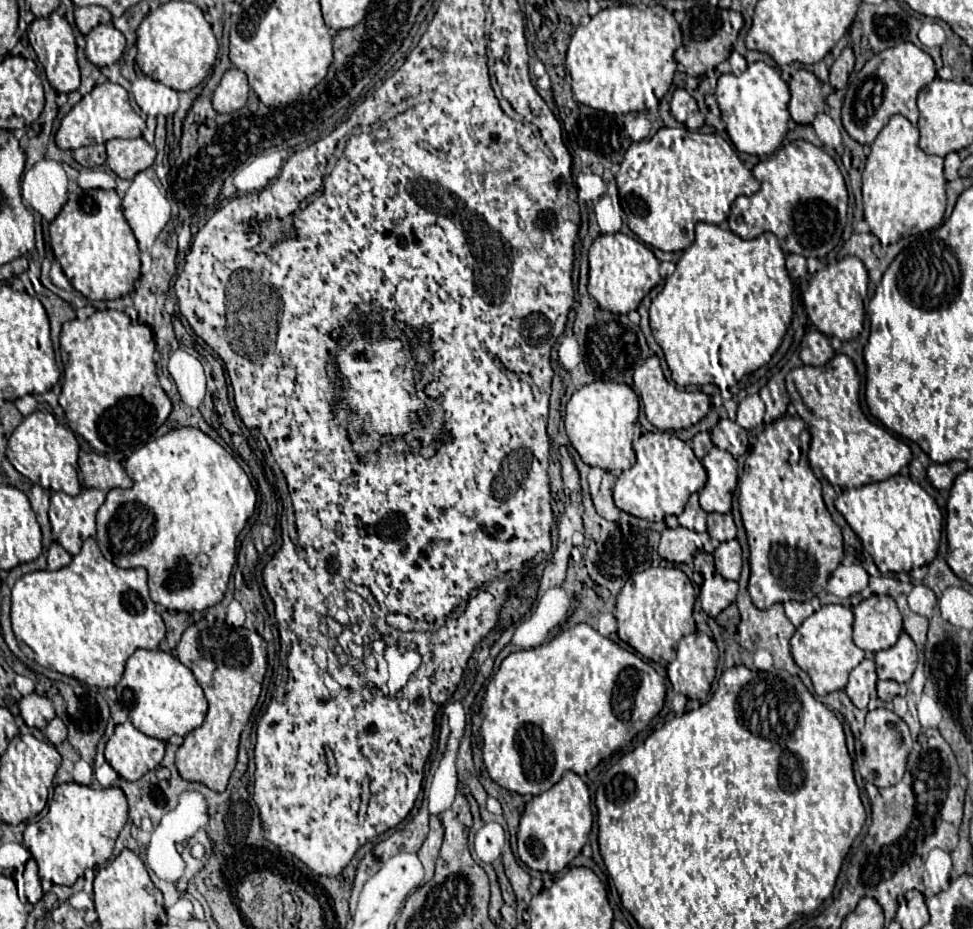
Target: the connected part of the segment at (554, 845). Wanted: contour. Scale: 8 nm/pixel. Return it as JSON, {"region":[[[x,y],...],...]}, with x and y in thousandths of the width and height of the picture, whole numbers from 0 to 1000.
{"region":[[[582,830],[578,839],[563,851],[551,856],[541,864],[532,890],[532,922],[549,938],[573,940],[578,938],[604,907],[610,879],[606,871],[606,854],[602,843],[588,830]]]}

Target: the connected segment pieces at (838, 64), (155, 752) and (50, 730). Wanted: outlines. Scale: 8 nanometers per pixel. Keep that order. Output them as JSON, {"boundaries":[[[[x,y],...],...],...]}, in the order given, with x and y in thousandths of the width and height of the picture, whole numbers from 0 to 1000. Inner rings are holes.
{"boundaries":[[[[872,48],[859,61],[857,70],[853,72],[853,91],[859,94],[859,96],[867,94],[872,89],[872,83],[876,79],[876,74],[878,74],[878,53],[876,53],[876,48]]],[[[129,776],[119,780],[107,811],[109,819],[125,839],[140,841],[166,819],[169,798],[148,791],[134,776]]],[[[55,772],[53,778],[49,778],[49,783],[47,783],[47,793],[49,793],[49,798],[51,798],[53,802],[60,802],[60,800],[64,800],[64,798],[68,795],[68,780],[64,778],[64,774]]]]}

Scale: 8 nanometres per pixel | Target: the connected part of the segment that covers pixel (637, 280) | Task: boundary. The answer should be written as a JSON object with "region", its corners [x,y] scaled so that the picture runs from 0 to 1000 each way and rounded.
{"region":[[[641,251],[615,253],[606,264],[604,285],[604,315],[615,324],[619,333],[627,337],[647,337],[656,333],[658,324],[678,302],[678,281],[672,277],[672,272],[660,259]]]}

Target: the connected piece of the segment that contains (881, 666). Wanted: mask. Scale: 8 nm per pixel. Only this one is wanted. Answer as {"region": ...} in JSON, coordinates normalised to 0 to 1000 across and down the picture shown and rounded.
{"region":[[[927,681],[923,692],[915,699],[896,705],[902,731],[917,731],[921,735],[931,735],[941,720],[941,694],[933,681]]]}

